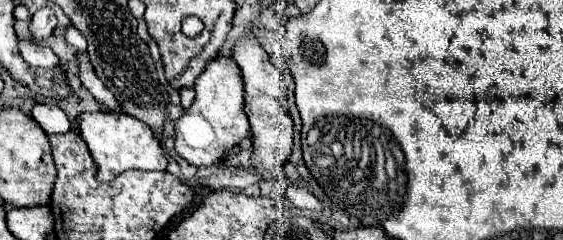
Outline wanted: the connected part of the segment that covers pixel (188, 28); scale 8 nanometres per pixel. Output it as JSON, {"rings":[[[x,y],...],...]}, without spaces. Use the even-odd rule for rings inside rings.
{"rings":[[[190,16],[182,21],[181,31],[191,38],[198,36],[203,30],[203,23],[195,16]]]}

